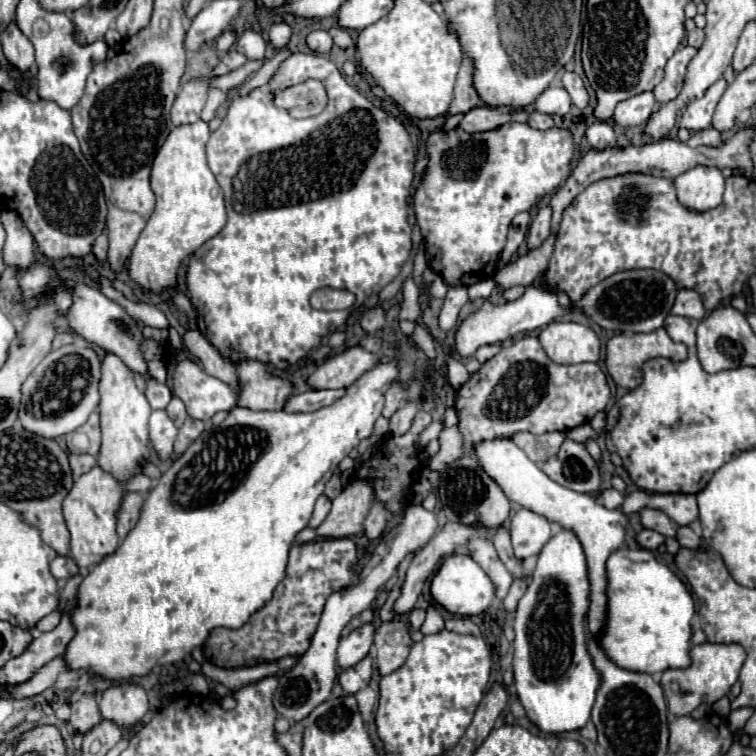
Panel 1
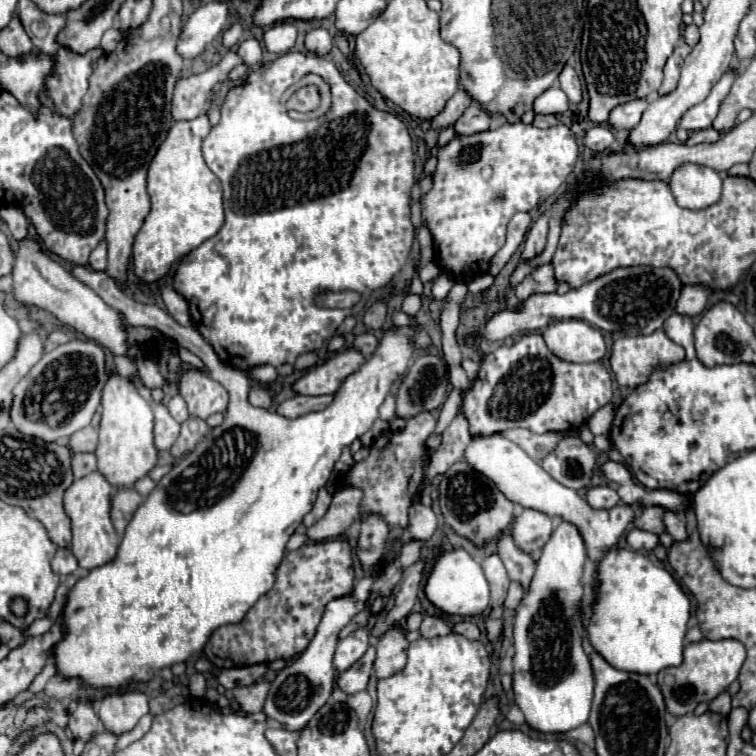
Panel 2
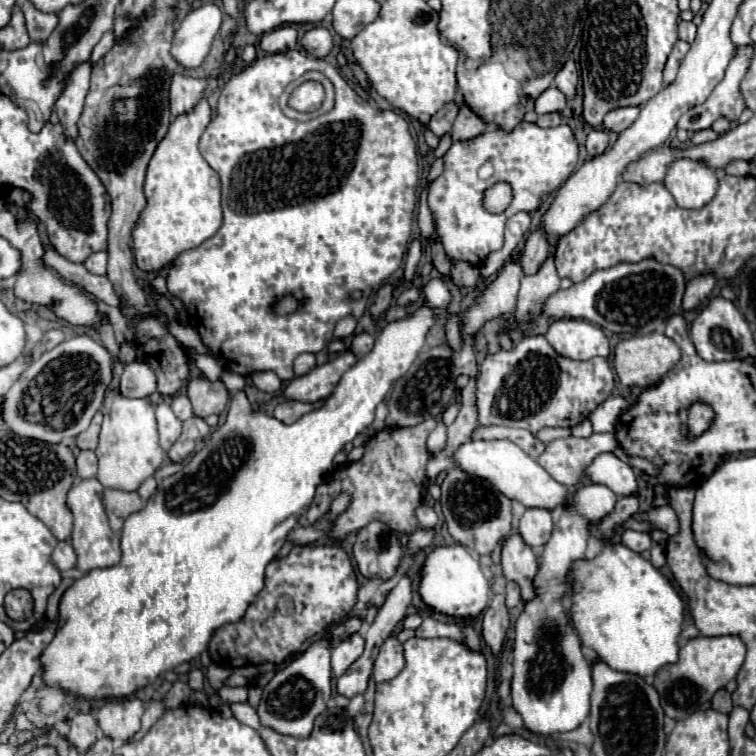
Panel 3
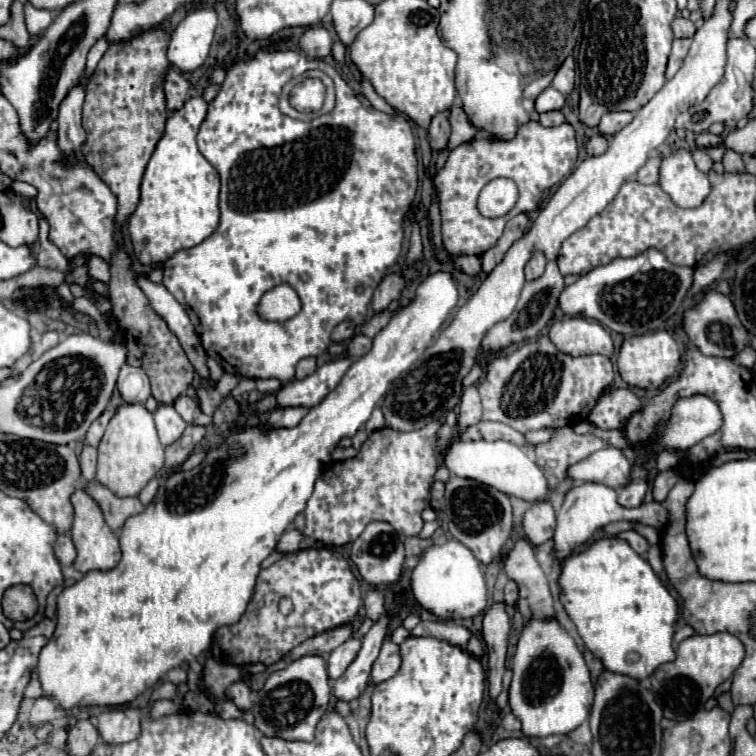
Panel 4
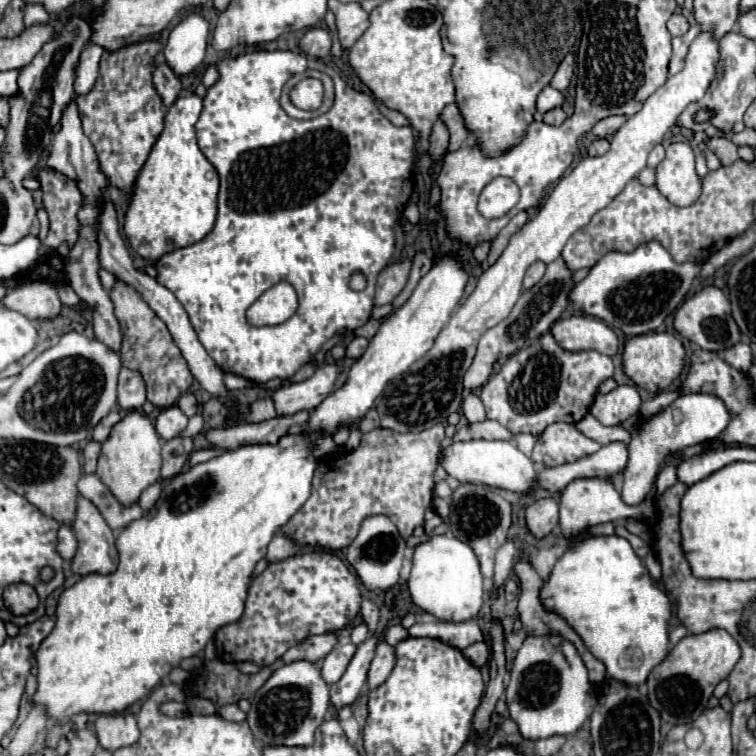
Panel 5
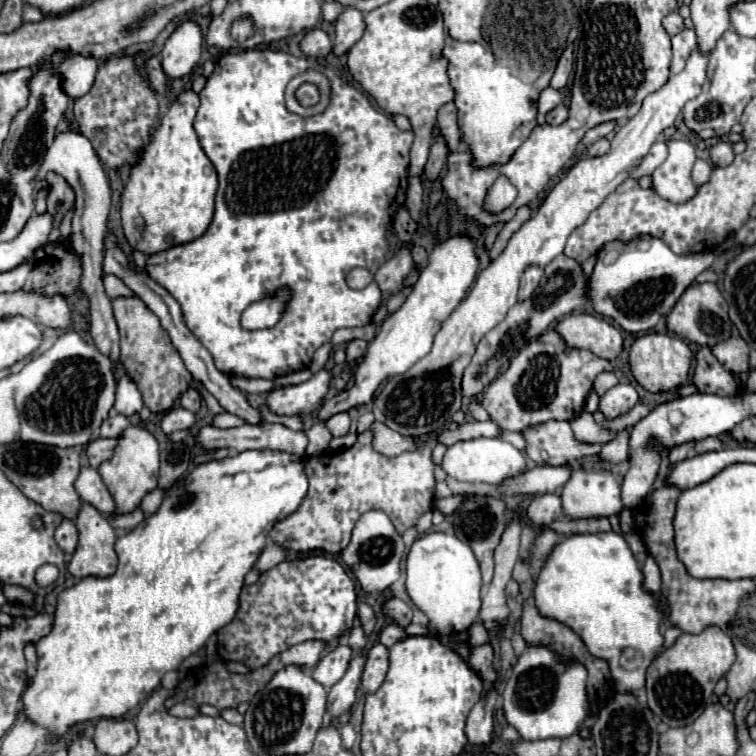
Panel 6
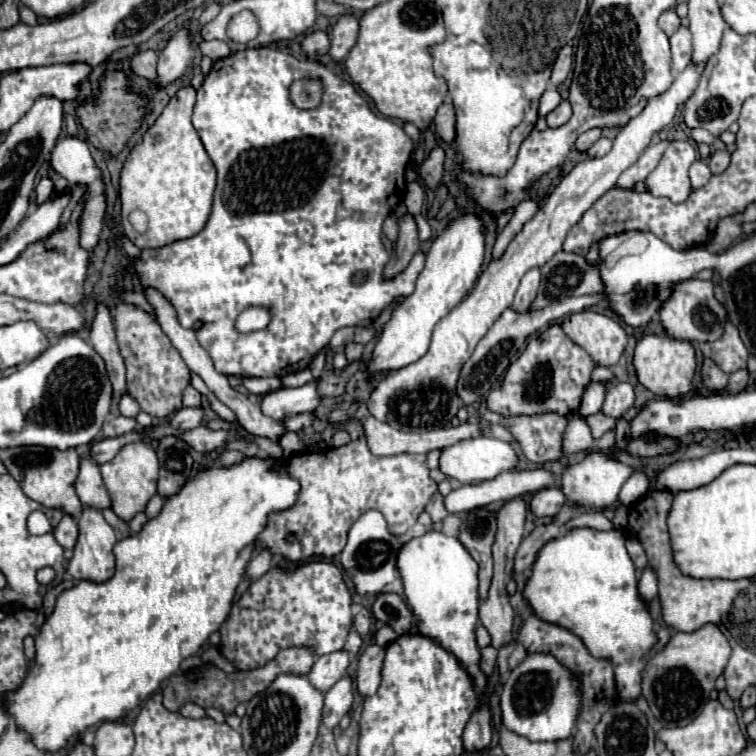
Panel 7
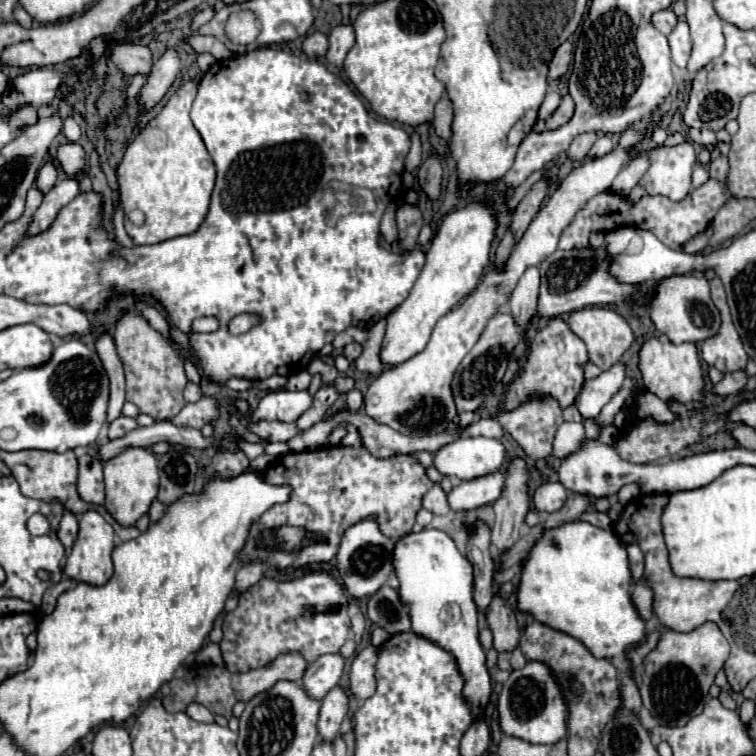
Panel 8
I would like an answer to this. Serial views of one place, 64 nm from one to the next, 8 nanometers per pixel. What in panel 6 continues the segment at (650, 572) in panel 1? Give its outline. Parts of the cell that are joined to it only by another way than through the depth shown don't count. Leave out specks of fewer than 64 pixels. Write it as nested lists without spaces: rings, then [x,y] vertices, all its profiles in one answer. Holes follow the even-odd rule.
[[[574,534],[556,544],[536,580],[534,600],[542,616],[568,624],[584,640],[592,656],[608,662],[618,692],[636,692],[644,686],[648,664],[652,664],[652,660],[664,648],[664,636],[660,632],[664,614],[658,606],[656,596],[644,588],[644,574],[620,534]]]

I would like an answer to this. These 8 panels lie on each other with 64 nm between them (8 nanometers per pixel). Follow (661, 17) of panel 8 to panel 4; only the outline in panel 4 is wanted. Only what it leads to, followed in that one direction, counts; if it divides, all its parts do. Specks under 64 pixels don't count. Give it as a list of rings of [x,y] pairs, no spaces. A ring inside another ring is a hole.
[[[682,16],[672,22],[672,28],[674,28],[674,36],[676,38],[690,38],[696,32],[696,26],[692,24],[692,20],[686,20]]]

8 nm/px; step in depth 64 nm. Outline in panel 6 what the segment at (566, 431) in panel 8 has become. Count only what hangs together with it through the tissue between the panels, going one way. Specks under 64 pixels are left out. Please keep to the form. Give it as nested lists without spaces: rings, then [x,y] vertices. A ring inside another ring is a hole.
[[[582,412],[578,418],[574,418],[570,422],[572,430],[574,430],[574,436],[580,440],[580,442],[600,442],[600,444],[606,444],[610,442],[616,432],[610,430],[608,426],[602,426],[602,424],[596,424],[594,416],[590,412]]]

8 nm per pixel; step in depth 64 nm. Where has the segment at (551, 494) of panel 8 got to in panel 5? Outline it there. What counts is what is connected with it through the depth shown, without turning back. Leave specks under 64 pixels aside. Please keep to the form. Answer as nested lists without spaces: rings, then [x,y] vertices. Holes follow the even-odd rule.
[[[552,498],[536,500],[526,508],[526,526],[538,540],[550,536],[558,526],[558,504]]]

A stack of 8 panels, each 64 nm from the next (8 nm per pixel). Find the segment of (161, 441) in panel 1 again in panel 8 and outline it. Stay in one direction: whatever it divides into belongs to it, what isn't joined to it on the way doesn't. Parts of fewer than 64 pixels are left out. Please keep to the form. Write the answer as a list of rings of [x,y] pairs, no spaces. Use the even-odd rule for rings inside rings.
[[[200,398],[194,404],[186,404],[178,416],[172,418],[176,426],[184,428],[202,428],[204,424],[212,422],[218,416],[218,404],[214,398]]]

